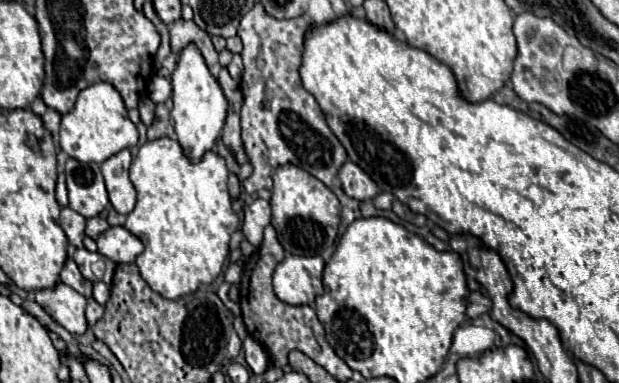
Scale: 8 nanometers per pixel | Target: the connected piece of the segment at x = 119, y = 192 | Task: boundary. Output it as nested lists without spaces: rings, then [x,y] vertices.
[[[122,150],[102,162],[102,174],[108,188],[108,198],[118,214],[130,214],[136,206],[136,190],[128,178],[132,156],[128,150]]]

